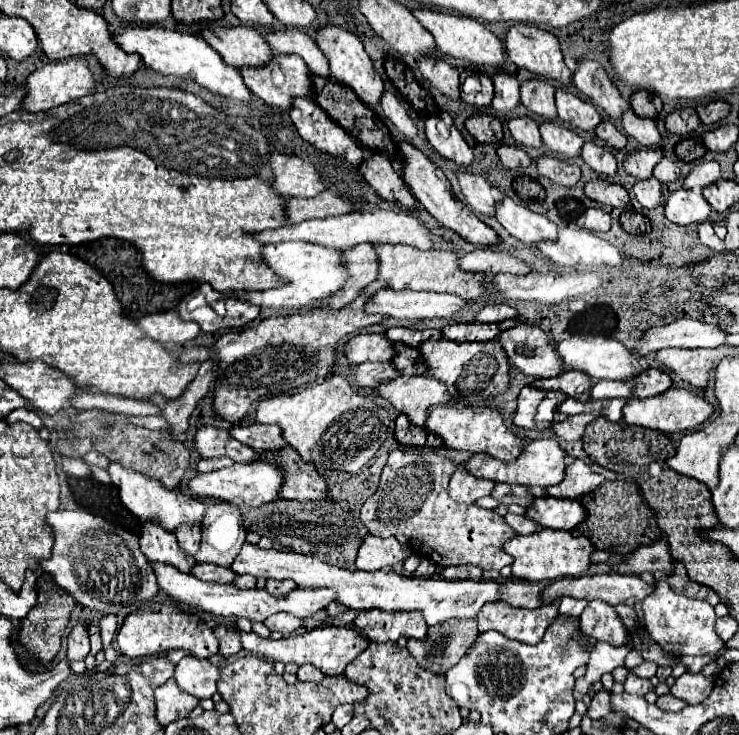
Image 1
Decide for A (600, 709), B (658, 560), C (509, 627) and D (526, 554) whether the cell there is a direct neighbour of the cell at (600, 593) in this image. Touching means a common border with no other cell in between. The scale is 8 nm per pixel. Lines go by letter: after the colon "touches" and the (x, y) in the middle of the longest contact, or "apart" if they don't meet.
A: apart
B: touches (625, 573)
C: touches (551, 602)
D: touches (564, 577)

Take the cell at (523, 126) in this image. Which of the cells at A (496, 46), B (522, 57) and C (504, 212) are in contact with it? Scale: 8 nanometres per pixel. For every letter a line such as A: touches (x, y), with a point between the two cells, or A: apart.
A: apart
B: apart
C: apart

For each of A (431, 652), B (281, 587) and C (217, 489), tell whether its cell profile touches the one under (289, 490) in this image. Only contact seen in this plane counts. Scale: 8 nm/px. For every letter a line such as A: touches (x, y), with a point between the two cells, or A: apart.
A: apart
B: apart
C: touches (281, 485)

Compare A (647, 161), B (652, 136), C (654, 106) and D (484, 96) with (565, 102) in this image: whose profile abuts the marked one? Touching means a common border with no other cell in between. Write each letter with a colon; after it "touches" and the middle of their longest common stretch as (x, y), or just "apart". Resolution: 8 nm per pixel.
A: apart
B: apart
C: apart
D: apart

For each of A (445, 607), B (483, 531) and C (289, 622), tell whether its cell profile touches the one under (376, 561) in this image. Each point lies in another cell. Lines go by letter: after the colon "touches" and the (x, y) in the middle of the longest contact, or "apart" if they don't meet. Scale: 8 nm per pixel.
A: touches (375, 570)
B: touches (382, 537)
C: apart

